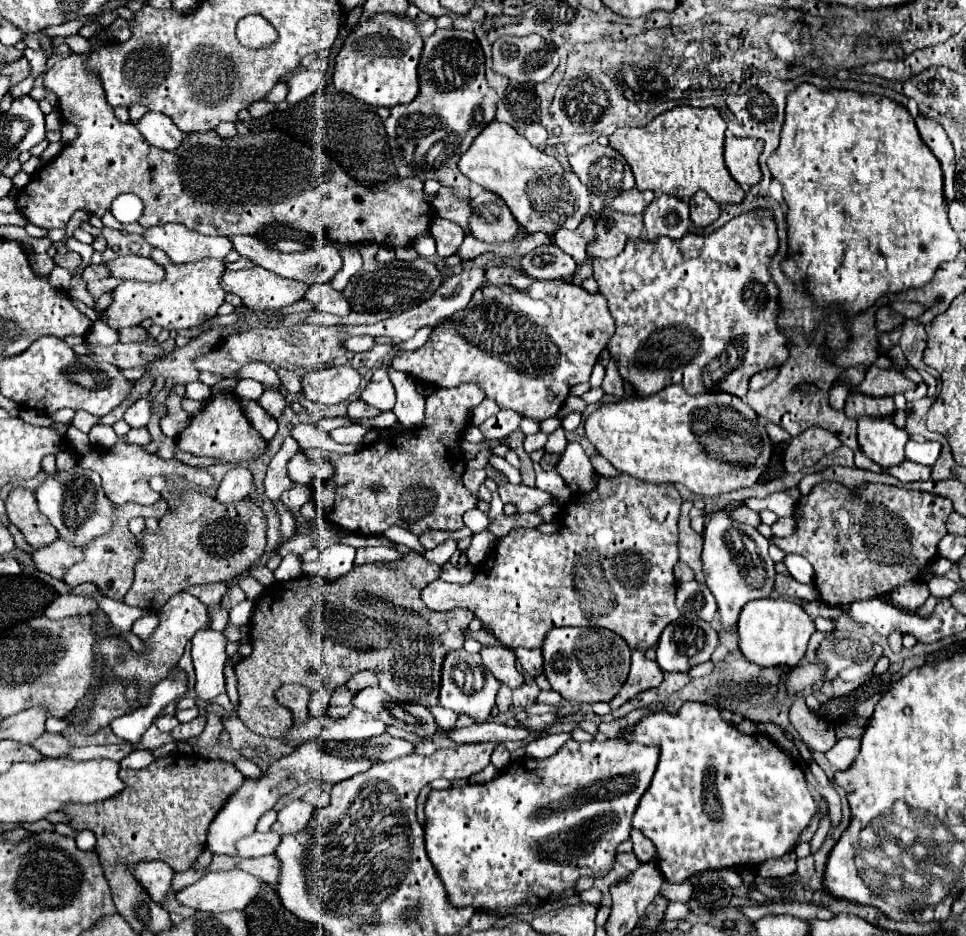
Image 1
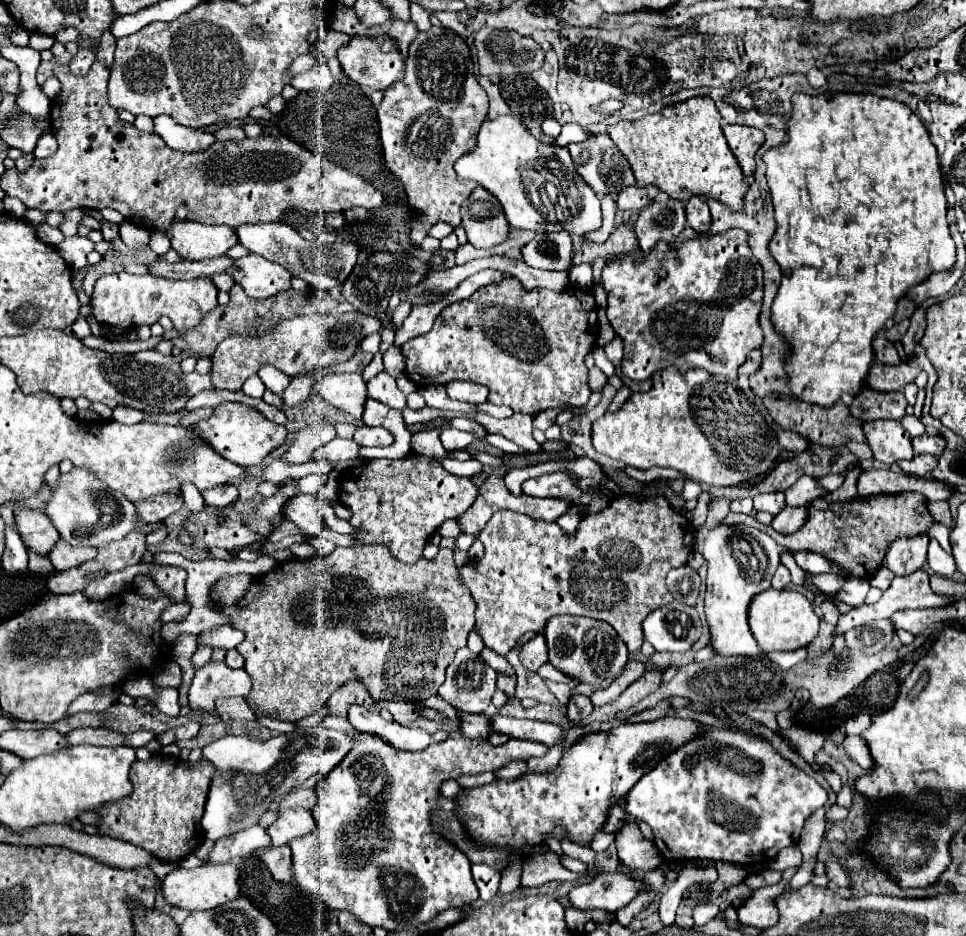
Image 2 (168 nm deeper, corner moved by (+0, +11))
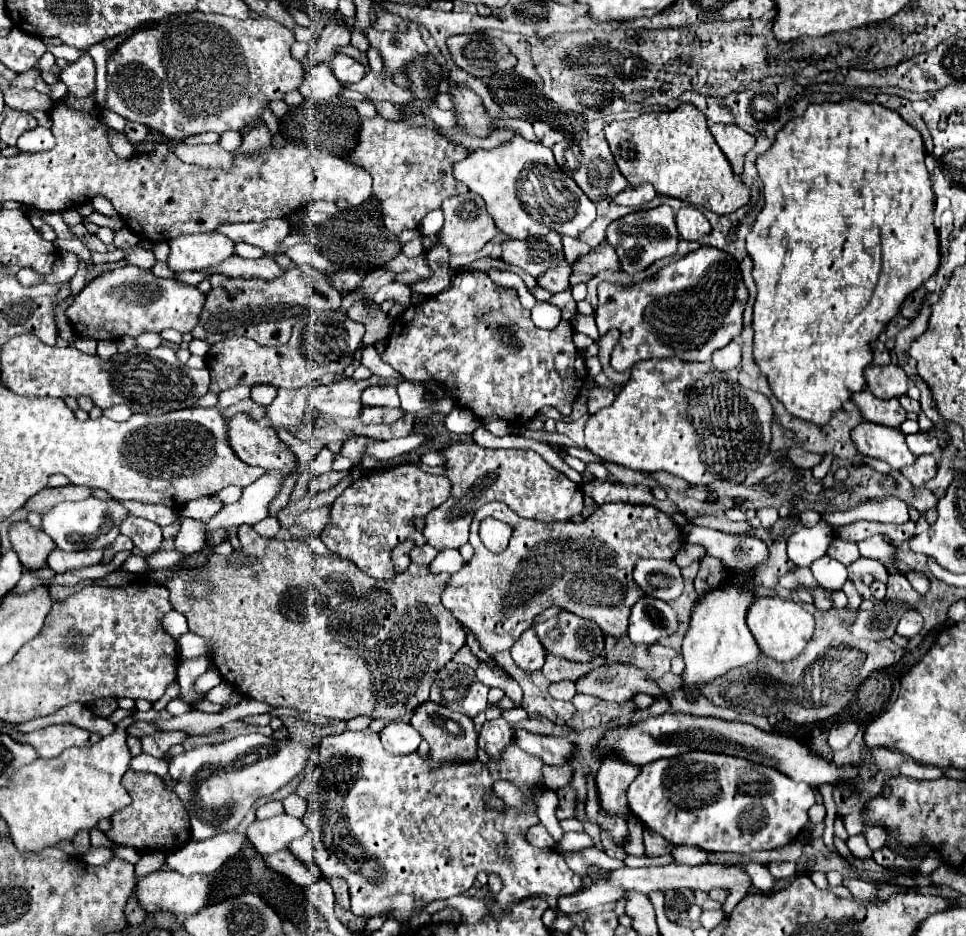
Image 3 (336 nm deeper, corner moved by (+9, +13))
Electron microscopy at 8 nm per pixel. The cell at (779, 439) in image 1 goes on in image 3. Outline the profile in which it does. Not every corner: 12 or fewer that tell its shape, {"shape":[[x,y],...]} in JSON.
{"shape":[[790,449],[788,459],[802,469],[822,463],[824,455]]}

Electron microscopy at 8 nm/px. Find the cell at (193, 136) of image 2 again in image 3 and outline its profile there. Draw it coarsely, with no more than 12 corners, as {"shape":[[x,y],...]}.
{"shape":[[174,143],[184,163],[230,171],[234,155],[220,145]]}

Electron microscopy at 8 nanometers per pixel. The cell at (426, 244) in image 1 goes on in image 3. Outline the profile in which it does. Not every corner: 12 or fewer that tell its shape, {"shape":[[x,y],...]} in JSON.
{"shape":[[440,209],[428,213],[420,223],[422,235],[434,239],[444,215]]}

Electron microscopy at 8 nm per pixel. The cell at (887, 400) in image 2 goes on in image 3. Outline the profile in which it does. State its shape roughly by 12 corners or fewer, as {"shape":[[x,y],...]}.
{"shape":[[860,391],[852,401],[866,421],[900,427],[906,411],[898,399]]}

